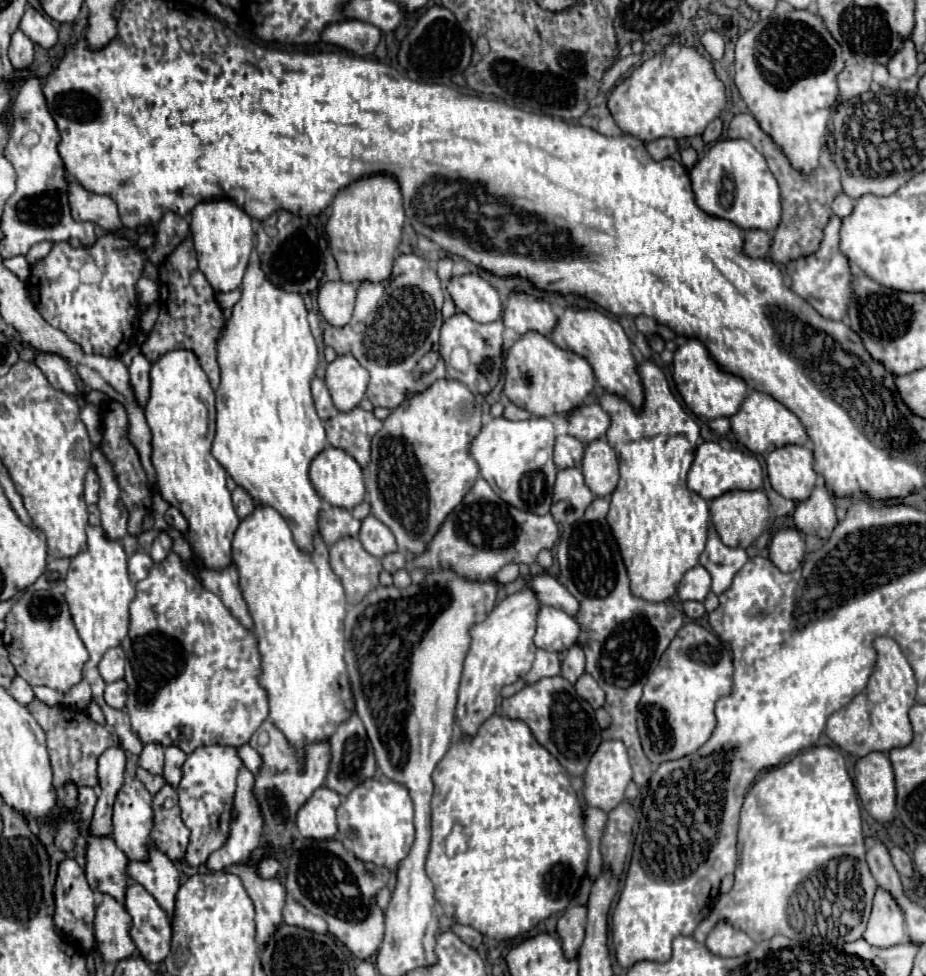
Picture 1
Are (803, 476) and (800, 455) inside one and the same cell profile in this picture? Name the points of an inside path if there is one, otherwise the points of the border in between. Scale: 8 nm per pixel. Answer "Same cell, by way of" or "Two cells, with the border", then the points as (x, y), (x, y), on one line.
Same cell, by way of (805, 476)

